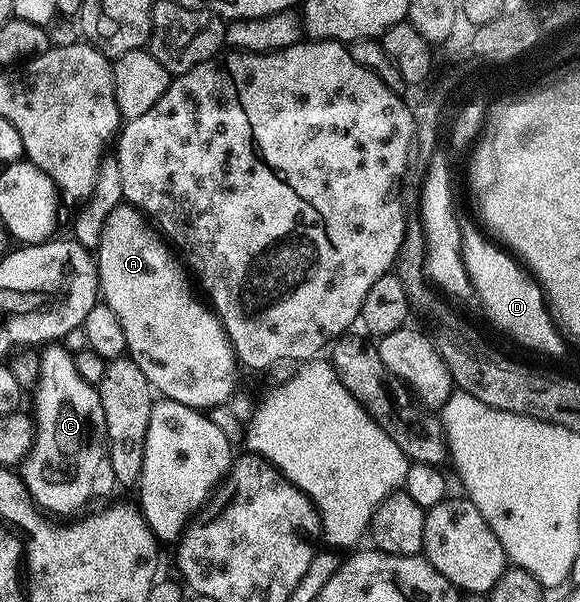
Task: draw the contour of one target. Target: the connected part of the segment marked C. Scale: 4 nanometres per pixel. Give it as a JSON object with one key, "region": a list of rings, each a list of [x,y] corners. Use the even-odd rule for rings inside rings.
{"region":[[[46,344],[41,347],[42,355],[38,358],[38,387],[34,390],[34,422],[32,418],[32,426],[33,426],[33,437],[34,437],[34,445],[30,447],[30,452],[28,457],[25,459],[24,467],[26,466],[26,474],[24,473],[25,478],[25,484],[26,487],[29,488],[31,495],[38,496],[38,493],[42,493],[44,497],[46,498],[58,498],[62,497],[64,501],[66,502],[75,502],[76,505],[82,506],[86,502],[86,497],[90,494],[90,489],[93,488],[94,482],[93,478],[97,476],[98,473],[101,472],[102,466],[104,470],[104,463],[107,461],[108,458],[108,439],[107,439],[107,433],[106,433],[106,426],[105,426],[105,416],[104,412],[101,408],[101,400],[100,396],[98,395],[98,388],[97,385],[88,383],[84,380],[84,376],[80,376],[80,372],[76,368],[76,364],[74,363],[74,355],[73,353],[69,353],[67,349],[62,344]]]}

